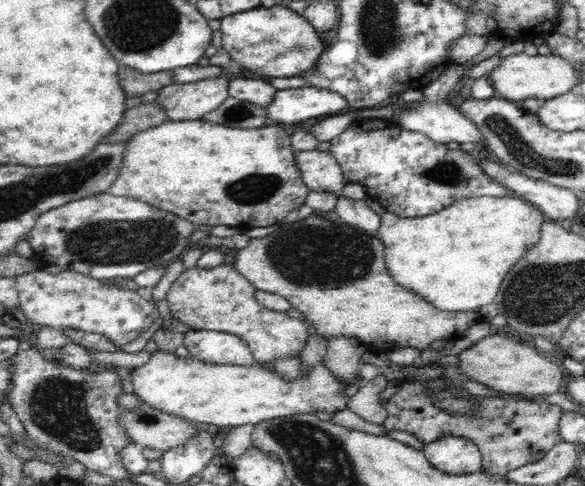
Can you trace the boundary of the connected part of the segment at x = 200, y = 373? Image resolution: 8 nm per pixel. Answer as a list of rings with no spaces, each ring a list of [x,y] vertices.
[[[155,351],[143,366],[130,371],[129,390],[141,402],[148,406],[166,412],[167,414],[198,423],[201,426],[238,427],[256,425],[274,418],[292,417],[296,414],[312,414],[316,408],[336,414],[346,409],[346,398],[342,396],[344,386],[336,380],[336,375],[325,365],[323,360],[308,368],[308,374],[300,376],[294,382],[284,382],[274,370],[258,364],[258,366],[236,366],[235,364],[214,364],[200,361],[196,358],[182,359],[174,353]]]

